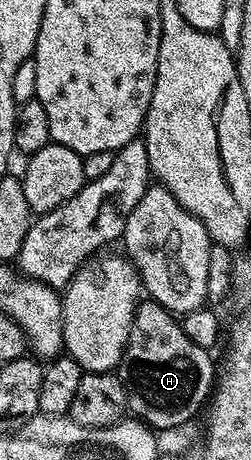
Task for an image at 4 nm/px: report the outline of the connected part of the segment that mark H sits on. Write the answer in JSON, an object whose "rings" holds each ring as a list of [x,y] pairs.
{"rings":[[[150,300],[140,301],[127,341],[127,352],[121,363],[128,411],[138,421],[159,432],[192,421],[194,414],[202,408],[203,401],[205,406],[212,397],[217,382],[217,362],[211,357],[212,351],[193,344],[193,340],[185,336],[182,325],[170,310]]]}

